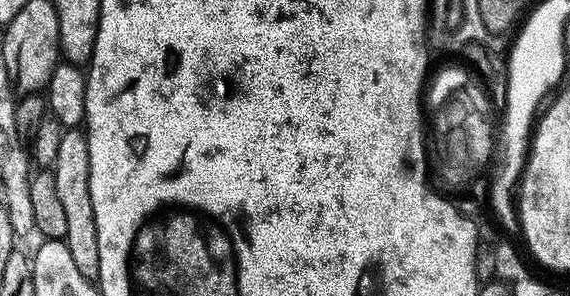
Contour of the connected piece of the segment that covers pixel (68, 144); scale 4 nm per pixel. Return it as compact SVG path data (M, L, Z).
M63 129L52 173L56 180L56 192L60 195L66 213L68 232L64 241L68 252L72 252L72 261L75 262L76 268L80 268L85 278L97 279L100 272L100 244L96 242L96 212L92 212L90 195L88 140L81 129Z

